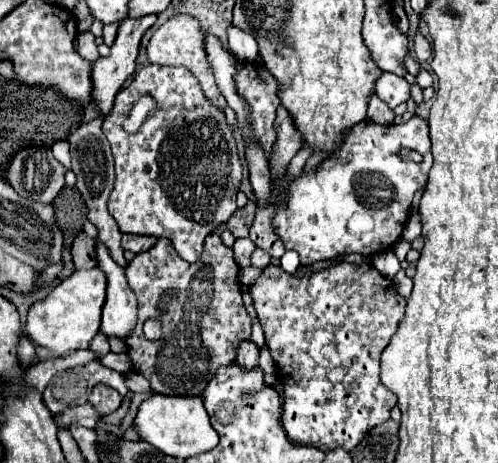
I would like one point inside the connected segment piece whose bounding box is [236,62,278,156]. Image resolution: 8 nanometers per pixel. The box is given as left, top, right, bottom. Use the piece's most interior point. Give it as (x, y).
(259, 88)

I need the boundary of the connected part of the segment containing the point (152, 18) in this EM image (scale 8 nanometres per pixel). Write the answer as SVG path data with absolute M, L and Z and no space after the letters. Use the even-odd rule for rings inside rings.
M150 14L150 16L142 16L142 18L126 18L120 22L120 28L118 28L118 36L110 48L110 56L106 58L98 58L94 62L94 68L92 68L92 80L94 80L94 100L100 108L100 114L106 116L112 108L112 102L114 102L114 96L116 92L122 88L122 84L126 82L126 78L134 72L134 62L136 62L136 56L138 56L138 46L140 46L140 40L144 36L144 32L156 22L156 14Z

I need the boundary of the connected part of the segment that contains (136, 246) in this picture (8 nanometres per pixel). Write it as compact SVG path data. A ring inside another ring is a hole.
M122 234L122 248L132 252L144 252L156 242L154 236L138 236L138 234Z

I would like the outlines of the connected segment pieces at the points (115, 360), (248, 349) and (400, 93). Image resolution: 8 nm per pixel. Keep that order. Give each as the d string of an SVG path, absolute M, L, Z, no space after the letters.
M109 352L100 360L102 365L120 372L121 374L125 374L131 368L131 362L127 353L113 353Z
M242 340L240 346L238 346L238 356L236 356L236 362L246 366L246 368L254 368L258 366L258 354L260 354L260 348L256 342L252 340Z
M390 72L380 74L374 90L390 108L396 108L398 104L402 104L410 98L410 84L404 78L394 76Z

